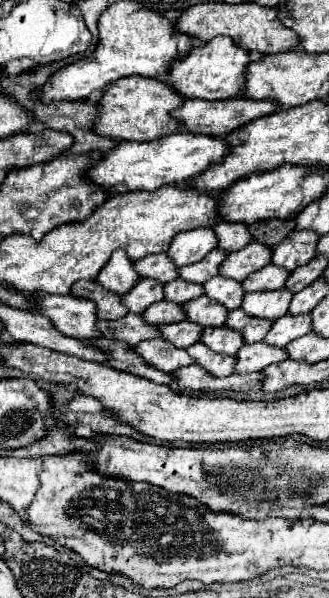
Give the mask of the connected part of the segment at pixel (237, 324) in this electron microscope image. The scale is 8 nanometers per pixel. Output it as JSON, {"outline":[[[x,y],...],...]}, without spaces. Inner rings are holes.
{"outline":[[[234,309],[228,313],[226,327],[240,331],[246,343],[256,343],[266,337],[266,331],[270,331],[272,323],[272,319],[254,319],[252,315],[246,315],[242,309]]]}

